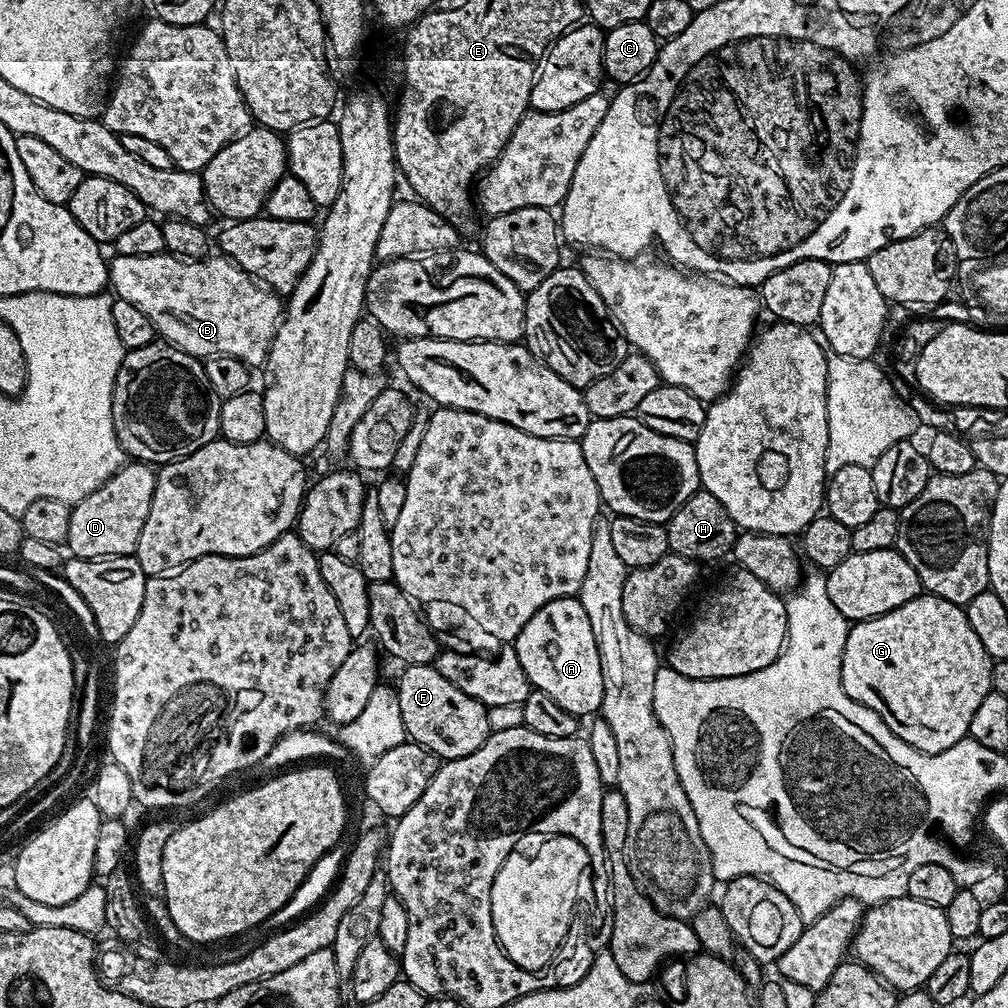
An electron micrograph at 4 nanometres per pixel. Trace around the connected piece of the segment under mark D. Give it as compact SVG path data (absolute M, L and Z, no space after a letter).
M125 462L118 471L94 494L86 494L77 504L72 505L70 514L70 534L66 541L73 557L77 560L101 560L107 556L135 556L138 546L138 534L142 534L142 526L146 526L146 514L150 514L150 502L154 498L156 472L148 462Z

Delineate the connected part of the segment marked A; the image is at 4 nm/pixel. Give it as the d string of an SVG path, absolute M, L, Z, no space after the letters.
M576 596L546 602L546 606L522 626L514 647L518 662L522 662L522 670L526 670L526 678L535 691L554 698L571 716L583 718L599 713L604 693L600 655L590 618Z

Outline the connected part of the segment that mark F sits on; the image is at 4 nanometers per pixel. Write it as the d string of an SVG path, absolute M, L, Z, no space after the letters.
M409 664L403 671L394 687L404 731L411 743L429 748L437 758L445 761L474 754L478 746L488 741L488 709L482 702L470 698L470 694L462 694L454 682L446 682L432 664Z

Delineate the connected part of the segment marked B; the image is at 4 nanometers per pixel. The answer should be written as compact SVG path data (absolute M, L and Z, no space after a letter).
M171 254L146 258L113 255L108 266L108 283L119 299L134 302L134 306L138 306L138 310L150 318L161 341L173 344L175 348L197 358L233 356L249 366L263 365L267 361L272 339L276 336L276 327L282 319L281 297L247 276L223 254L209 254L198 260Z

